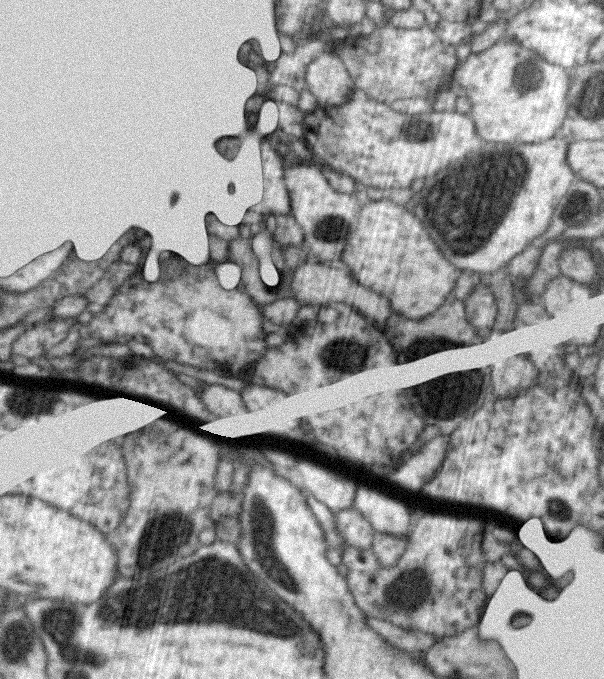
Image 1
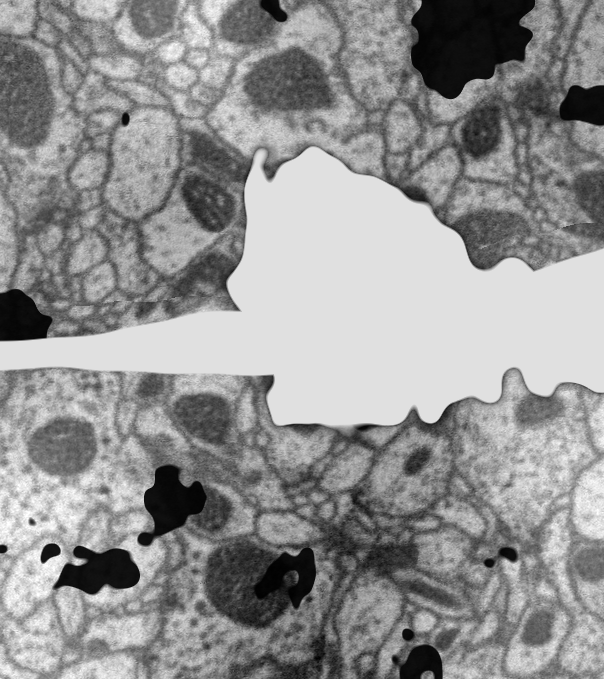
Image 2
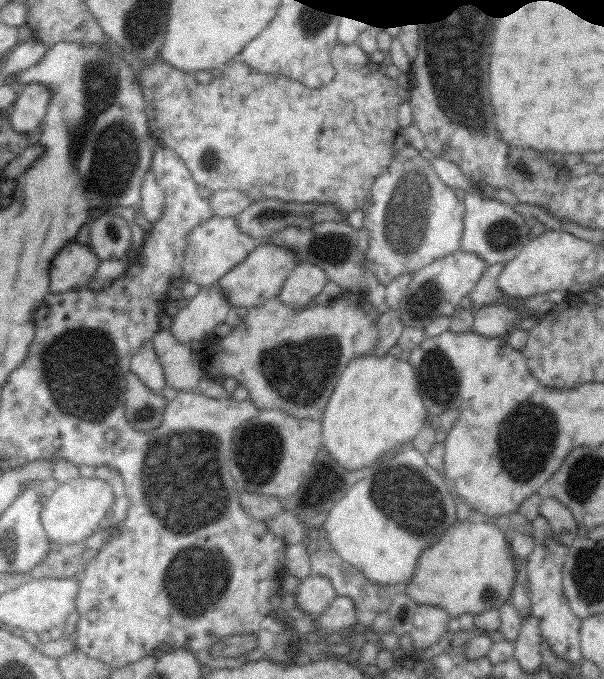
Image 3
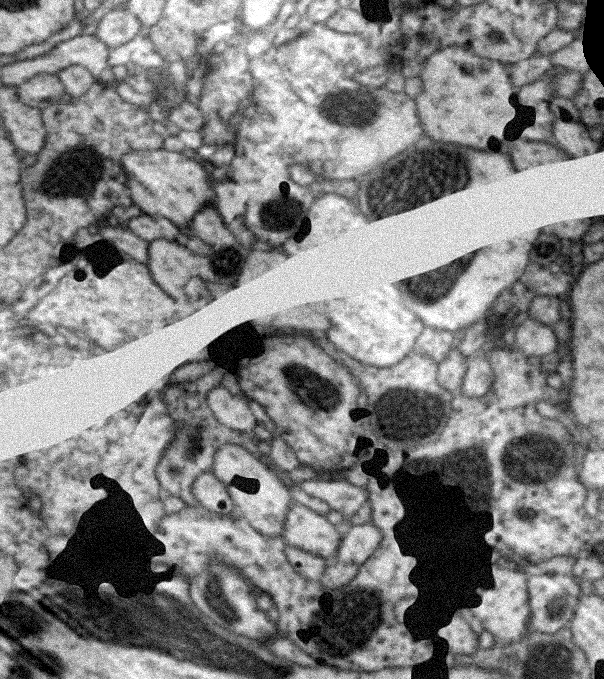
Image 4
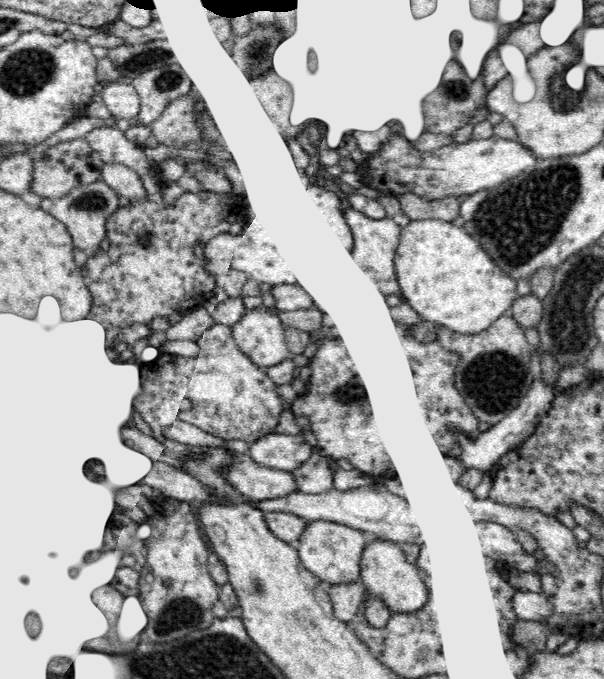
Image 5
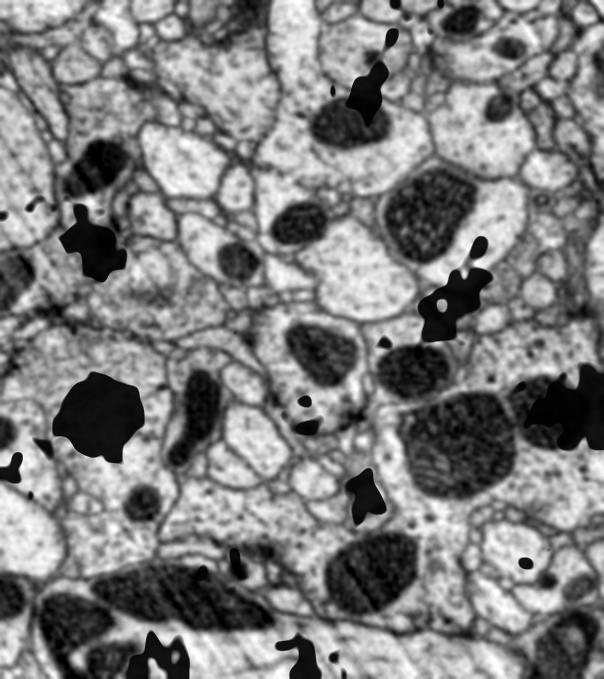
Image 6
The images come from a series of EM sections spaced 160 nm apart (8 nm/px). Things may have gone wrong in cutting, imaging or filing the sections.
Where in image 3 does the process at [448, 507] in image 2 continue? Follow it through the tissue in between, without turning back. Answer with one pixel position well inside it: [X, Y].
[187, 568]

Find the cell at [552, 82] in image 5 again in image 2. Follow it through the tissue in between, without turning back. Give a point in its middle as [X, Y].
[144, 143]

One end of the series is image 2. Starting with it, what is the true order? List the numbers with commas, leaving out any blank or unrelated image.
2, 3, 6, 4, 1, 5

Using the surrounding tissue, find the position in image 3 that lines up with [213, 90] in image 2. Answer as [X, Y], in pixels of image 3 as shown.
[523, 490]

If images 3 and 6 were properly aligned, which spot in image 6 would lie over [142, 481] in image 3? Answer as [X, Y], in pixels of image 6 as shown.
[453, 478]

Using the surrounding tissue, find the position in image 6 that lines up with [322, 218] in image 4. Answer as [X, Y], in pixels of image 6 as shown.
[357, 237]

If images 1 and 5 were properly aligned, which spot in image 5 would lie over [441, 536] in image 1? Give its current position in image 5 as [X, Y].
[424, 584]

